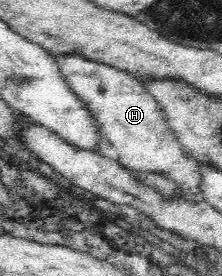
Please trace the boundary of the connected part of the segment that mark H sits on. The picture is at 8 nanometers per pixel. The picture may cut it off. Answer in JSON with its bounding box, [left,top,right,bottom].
[52,53,199,195]

